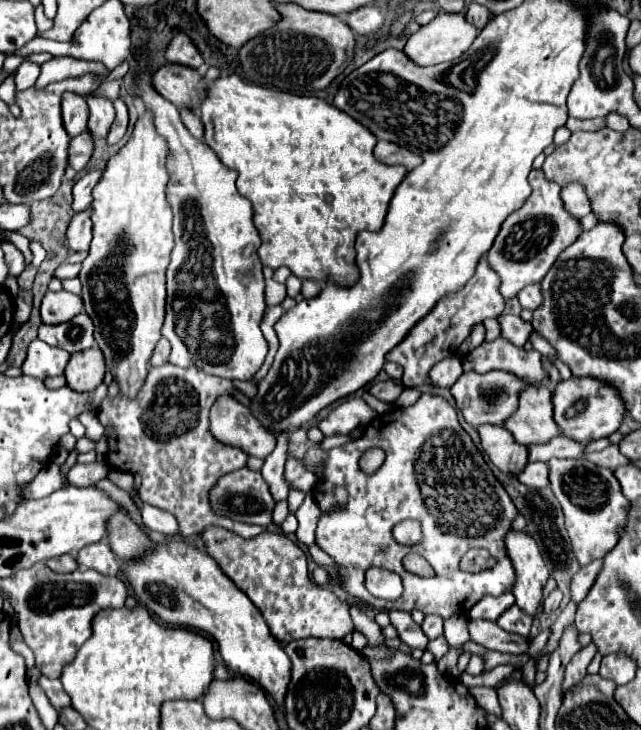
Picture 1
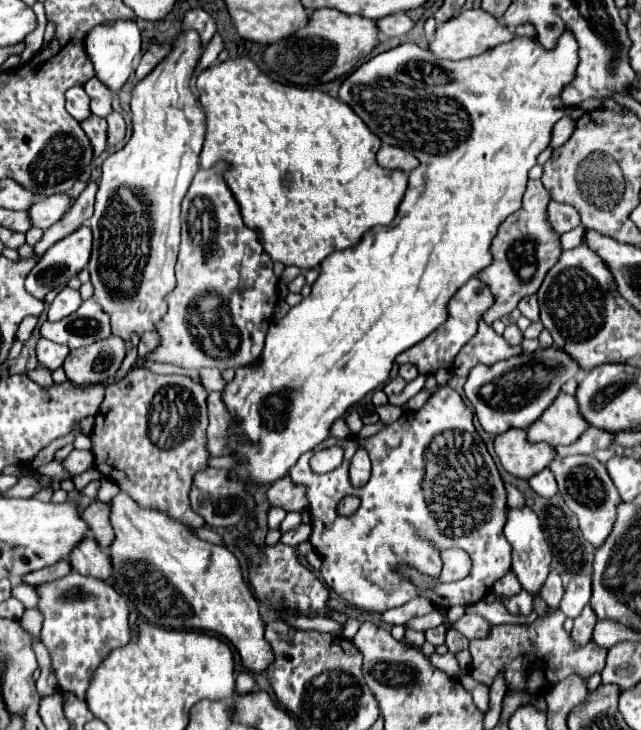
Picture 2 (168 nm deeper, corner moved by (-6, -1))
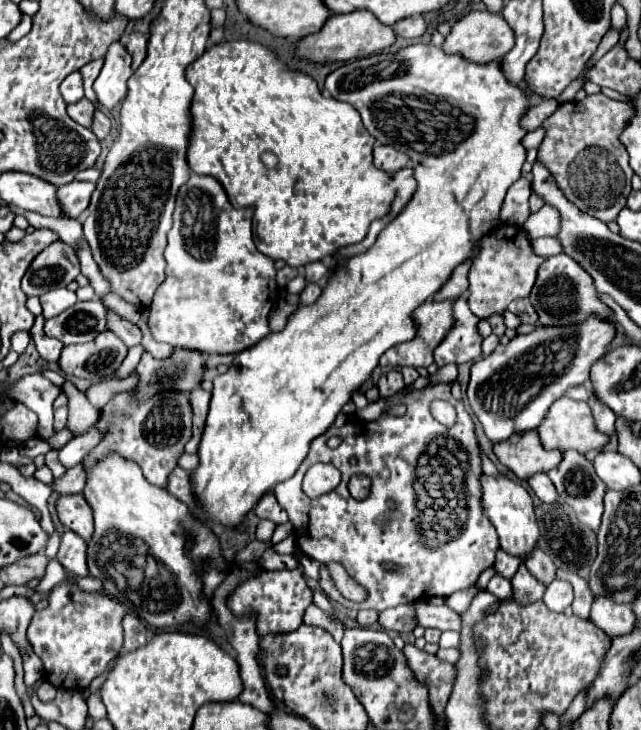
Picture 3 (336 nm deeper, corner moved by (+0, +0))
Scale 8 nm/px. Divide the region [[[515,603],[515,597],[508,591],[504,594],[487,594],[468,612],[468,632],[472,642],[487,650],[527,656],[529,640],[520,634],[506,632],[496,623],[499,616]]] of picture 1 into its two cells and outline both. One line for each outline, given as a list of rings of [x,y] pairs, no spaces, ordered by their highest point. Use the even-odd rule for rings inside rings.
[[[510,591],[500,596],[487,594],[481,598],[480,602],[477,602],[477,605],[472,606],[472,610],[468,612],[468,619],[485,619],[496,622],[513,603],[515,603],[515,597]]]
[[[468,619],[468,632],[472,642],[487,650],[527,656],[529,640],[520,634],[506,632],[496,622],[485,619]]]

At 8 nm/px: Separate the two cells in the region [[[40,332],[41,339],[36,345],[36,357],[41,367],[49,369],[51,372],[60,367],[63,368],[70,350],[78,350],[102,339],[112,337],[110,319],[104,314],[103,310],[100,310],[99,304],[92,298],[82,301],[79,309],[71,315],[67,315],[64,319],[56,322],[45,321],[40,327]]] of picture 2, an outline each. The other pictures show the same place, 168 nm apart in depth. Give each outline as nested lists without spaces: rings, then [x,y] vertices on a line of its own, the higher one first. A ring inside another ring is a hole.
[[[92,298],[82,301],[79,309],[64,319],[45,321],[40,332],[44,339],[69,347],[70,350],[78,350],[112,337],[110,319]]]
[[[43,336],[40,338],[36,345],[36,357],[41,367],[49,369],[51,372],[60,367],[63,368],[65,359],[70,353],[69,347],[51,342],[44,339]]]

